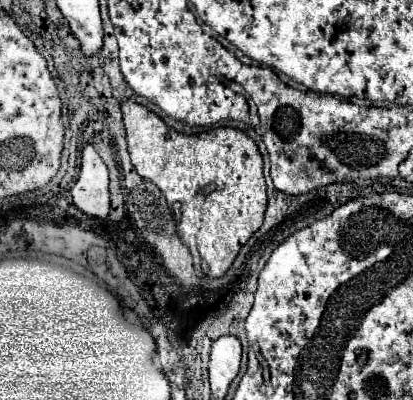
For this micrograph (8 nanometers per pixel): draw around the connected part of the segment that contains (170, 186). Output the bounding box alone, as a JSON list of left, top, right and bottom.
[122,99,266,277]

